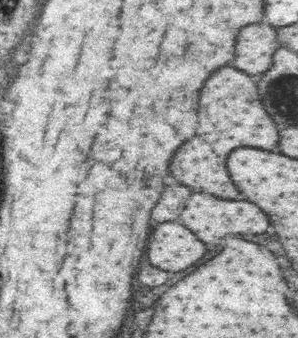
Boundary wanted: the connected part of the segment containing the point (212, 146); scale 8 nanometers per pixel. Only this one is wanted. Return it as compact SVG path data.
M223 67L215 71L209 81L205 83L201 91L198 109L198 125L191 141L187 141L171 161L171 173L173 177L187 187L201 189L205 193L213 193L223 199L245 199L243 193L237 191L233 185L225 157L235 147L257 147L257 149L275 149L279 141L277 125L269 117L269 113L263 109L263 103L257 93L257 85L251 81L249 75L233 69Z

